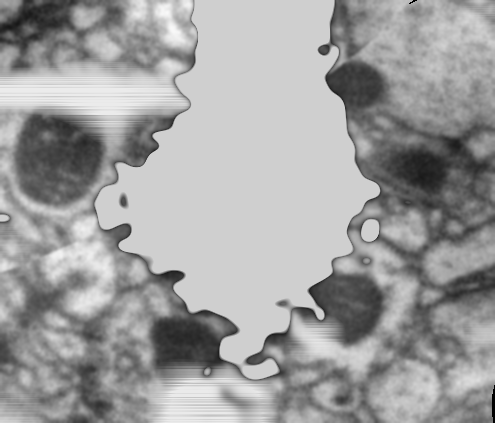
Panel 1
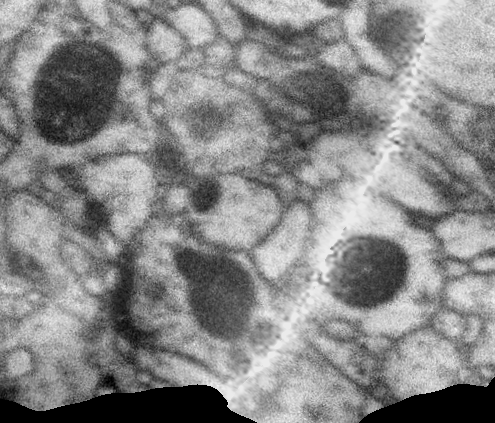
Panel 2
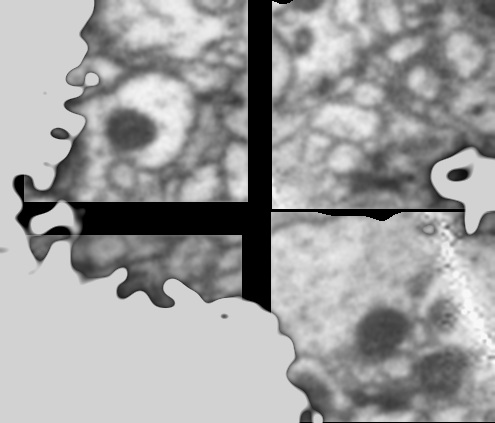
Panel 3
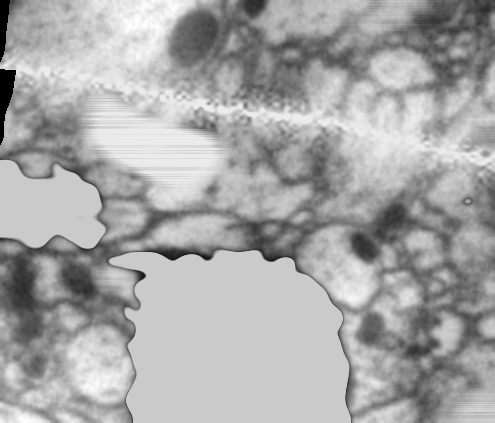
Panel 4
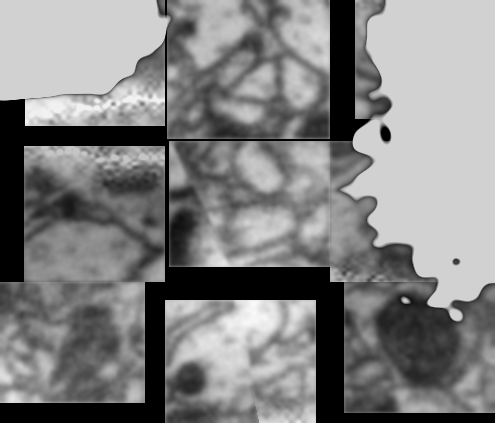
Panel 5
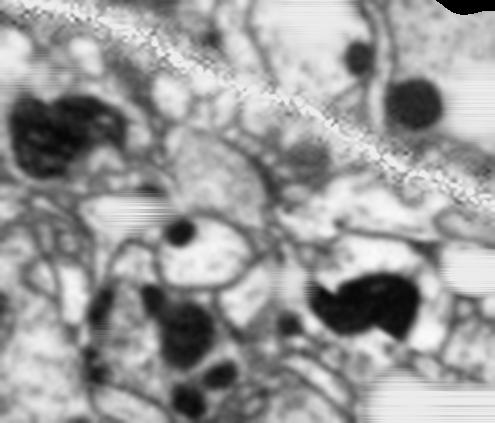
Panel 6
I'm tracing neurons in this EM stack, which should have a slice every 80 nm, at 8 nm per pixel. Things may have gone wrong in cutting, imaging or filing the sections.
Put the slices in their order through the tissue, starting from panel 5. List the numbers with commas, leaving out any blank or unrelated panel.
5, 3, 4, 6, 2, 1

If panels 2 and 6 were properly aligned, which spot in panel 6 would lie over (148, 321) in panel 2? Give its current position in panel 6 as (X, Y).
(112, 362)

